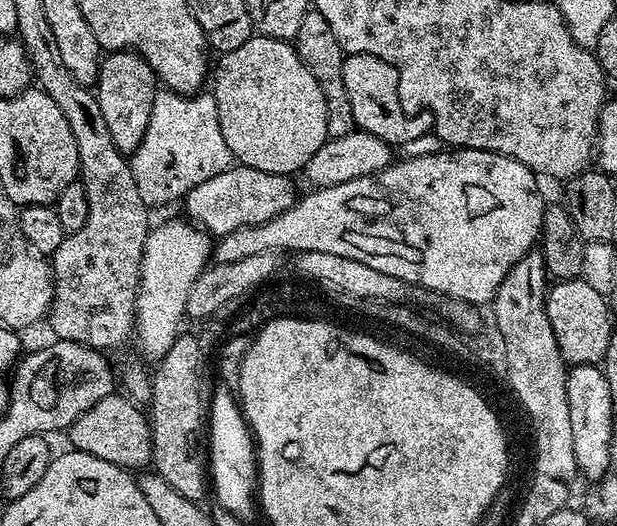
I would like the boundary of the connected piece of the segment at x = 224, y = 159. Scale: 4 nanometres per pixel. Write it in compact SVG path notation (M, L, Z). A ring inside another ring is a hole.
M159 90L158 96L154 99L152 105L152 121L148 121L148 133L144 133L144 141L140 141L140 145L129 156L130 168L132 169L132 177L136 177L136 189L140 189L140 201L144 201L147 209L155 209L154 207L166 207L173 199L181 200L188 194L193 187L200 185L200 181L208 181L208 177L216 177L216 173L224 173L232 166L232 156L228 145L224 142L224 133L220 133L220 117L216 113L216 101L213 94L199 93L196 95L178 95L175 91Z

